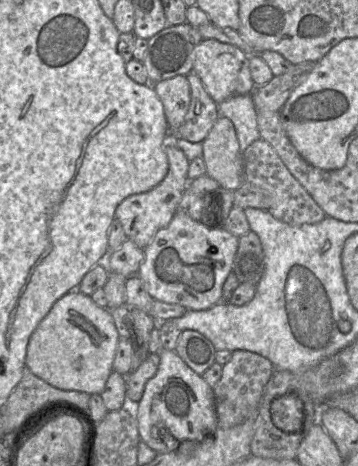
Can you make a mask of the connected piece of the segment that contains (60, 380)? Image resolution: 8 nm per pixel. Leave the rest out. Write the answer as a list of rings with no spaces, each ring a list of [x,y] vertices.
[[[73,290],[53,305],[31,335],[25,365],[58,389],[101,394],[112,372],[119,339],[109,309],[99,307],[91,296]]]

